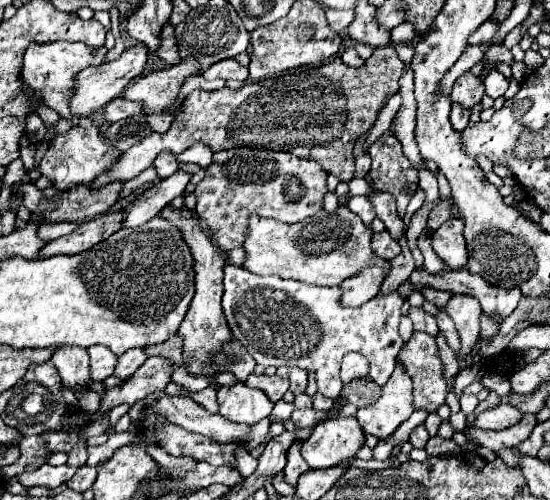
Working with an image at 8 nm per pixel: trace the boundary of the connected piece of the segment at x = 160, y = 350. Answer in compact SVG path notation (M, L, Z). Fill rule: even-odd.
M175 334L175 336L171 336L167 342L149 346L145 348L144 351L147 356L167 356L169 360L175 360L175 364L177 364L177 366L181 366L181 364L183 364L181 344L183 344L181 336L179 336L179 334Z

